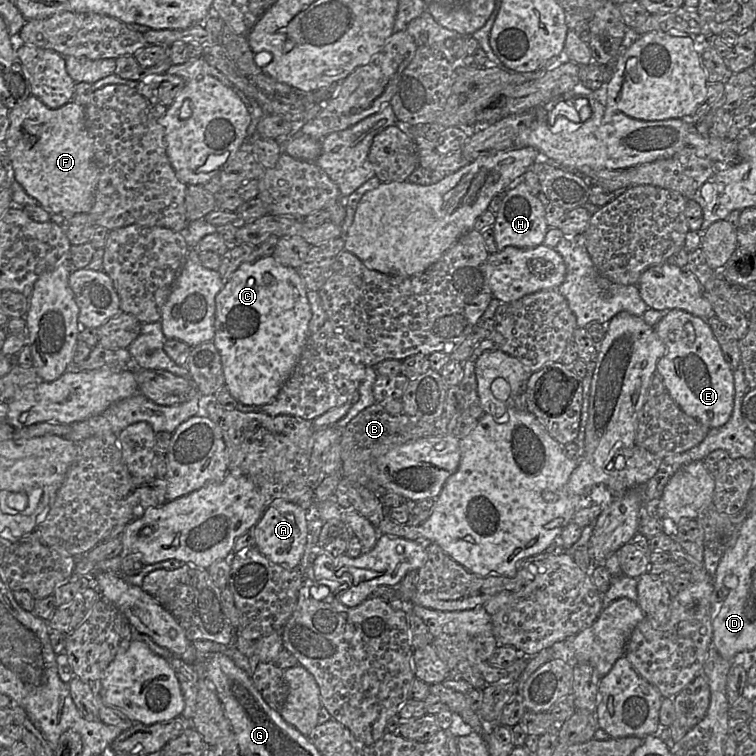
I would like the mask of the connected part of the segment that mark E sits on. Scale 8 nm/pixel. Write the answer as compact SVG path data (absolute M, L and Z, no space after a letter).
M681 309L669 310L654 326L667 351L657 363L658 373L677 405L709 429L724 425L734 404L733 371L705 319Z

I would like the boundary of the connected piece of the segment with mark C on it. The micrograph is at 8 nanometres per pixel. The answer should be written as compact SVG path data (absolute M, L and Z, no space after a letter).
M266 256L243 262L217 294L213 343L221 357L225 387L239 404L256 407L269 404L295 371L310 336L312 312L307 291L297 269Z

